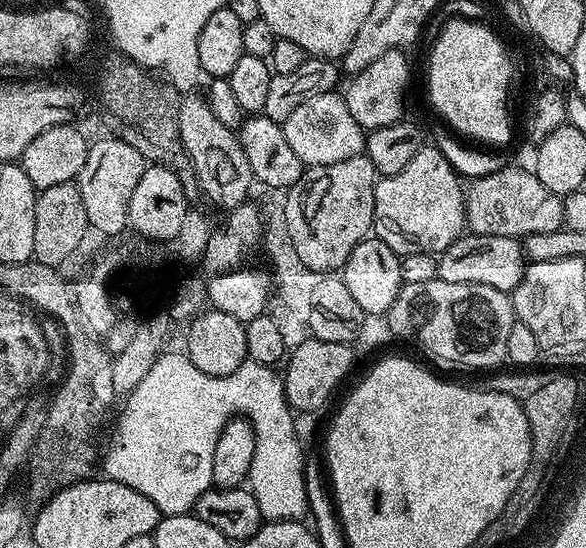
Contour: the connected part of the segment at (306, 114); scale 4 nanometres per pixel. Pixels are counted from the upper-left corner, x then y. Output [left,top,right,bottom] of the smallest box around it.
[280,90,367,167]

